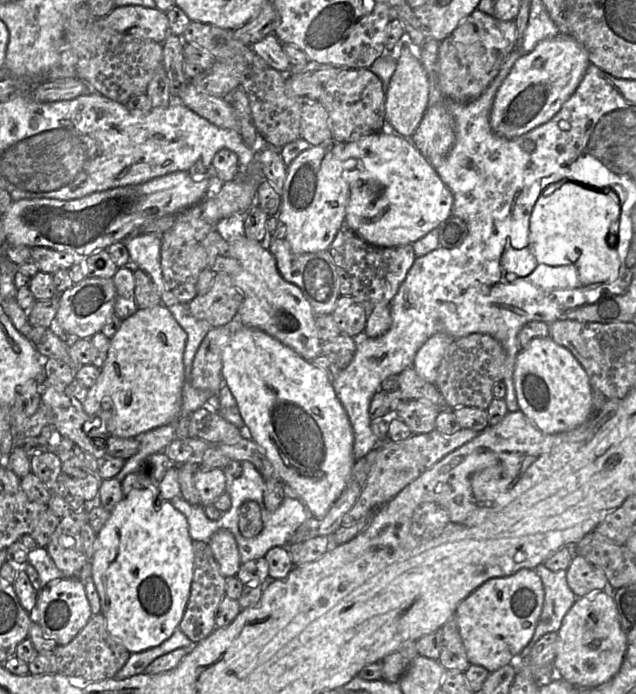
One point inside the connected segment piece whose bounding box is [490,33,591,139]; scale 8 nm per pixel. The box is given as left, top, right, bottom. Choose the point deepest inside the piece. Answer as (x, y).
(539, 83)

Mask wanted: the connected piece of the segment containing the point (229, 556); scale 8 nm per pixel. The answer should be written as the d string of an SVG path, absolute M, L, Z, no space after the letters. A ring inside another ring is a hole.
M226 529L216 531L208 544L221 574L224 577L235 576L240 568L240 554L233 534Z

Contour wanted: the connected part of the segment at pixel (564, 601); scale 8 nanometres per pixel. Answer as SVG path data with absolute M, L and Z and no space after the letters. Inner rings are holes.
M543 562L537 565L535 571L543 583L544 603L533 638L520 654L523 659L527 659L534 644L542 636L559 630L564 616L579 598L568 586L567 569L551 571Z

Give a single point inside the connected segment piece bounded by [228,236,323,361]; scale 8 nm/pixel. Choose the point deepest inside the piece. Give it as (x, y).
(270, 304)

